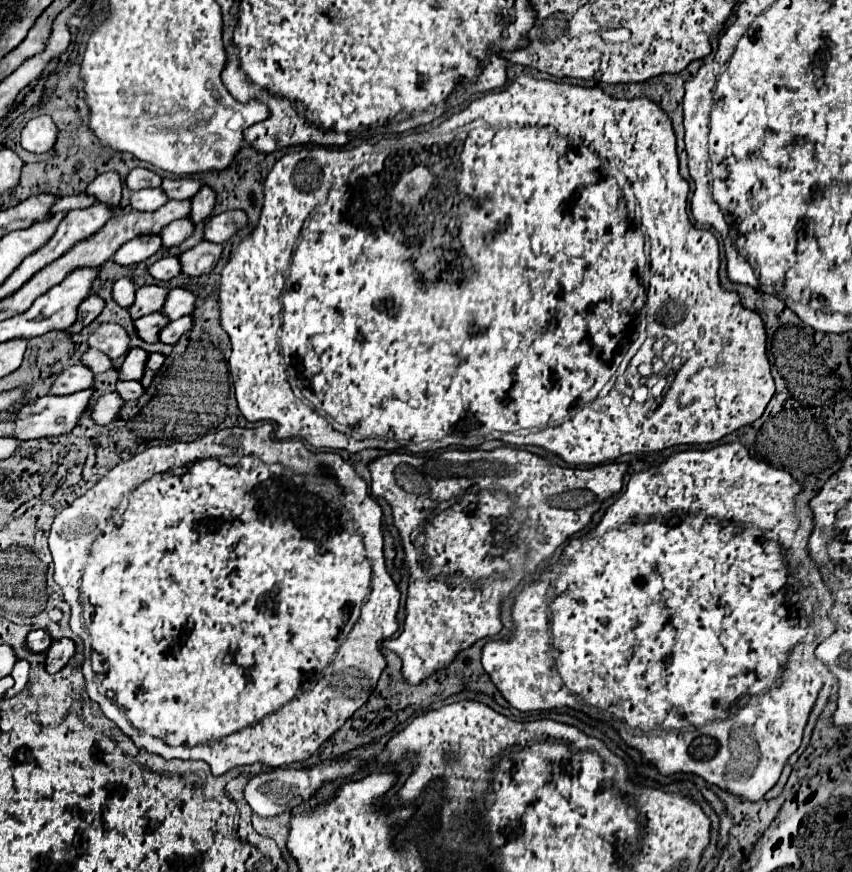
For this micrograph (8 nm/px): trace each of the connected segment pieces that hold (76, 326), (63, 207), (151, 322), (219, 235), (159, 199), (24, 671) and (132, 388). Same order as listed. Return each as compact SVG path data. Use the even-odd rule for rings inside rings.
M88 296L86 300L82 300L82 304L78 306L78 316L76 316L76 322L66 328L64 332L66 334L78 334L84 326L88 326L104 308L104 300L100 296Z
M78 194L78 196L66 196L66 198L58 198L54 202L54 208L50 208L50 214L56 214L56 212L70 212L70 210L82 210L82 208L88 208L94 204L94 198L92 196L86 196L86 194Z
M154 312L154 314L148 314L148 316L142 316L134 322L134 328L136 328L136 334L138 338L142 338L144 342L148 344L154 344L158 342L158 332L160 328L164 328L168 324L166 316L162 316L160 312Z
M230 210L224 214L212 216L204 226L204 240L222 244L244 226L246 226L246 214L242 210Z
M160 188L138 190L138 192L132 192L132 196L130 196L130 206L132 206L132 210L138 210L138 212L154 212L156 208L160 208L166 202L168 202L168 198Z
M18 660L18 664L14 664L14 668L10 672L10 676L14 680L14 686L6 690L6 696L4 698L16 696L28 684L28 672L30 672L30 664L26 660Z
M118 382L116 392L122 400L138 400L144 394L144 388L140 382Z

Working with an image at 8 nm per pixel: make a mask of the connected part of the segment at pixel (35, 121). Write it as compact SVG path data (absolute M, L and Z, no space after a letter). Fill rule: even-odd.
M38 116L38 118L32 118L22 128L20 144L28 152L42 154L42 152L48 152L54 146L56 134L58 134L58 128L52 122L52 118L50 116Z

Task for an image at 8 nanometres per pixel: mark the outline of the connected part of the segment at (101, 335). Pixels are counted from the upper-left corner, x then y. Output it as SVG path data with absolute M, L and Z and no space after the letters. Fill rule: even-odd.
M112 322L100 324L98 330L92 332L90 338L88 338L90 348L104 352L112 360L126 356L128 344L130 344L130 336L126 334L126 330L120 324L112 324Z

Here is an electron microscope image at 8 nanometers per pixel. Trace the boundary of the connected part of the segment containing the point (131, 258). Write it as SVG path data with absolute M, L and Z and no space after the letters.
M148 234L148 236L138 236L126 244L122 244L116 254L112 256L112 262L120 264L120 266L130 266L130 264L138 264L146 258L150 258L152 254L156 254L162 248L162 240L158 234Z

